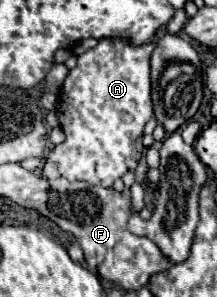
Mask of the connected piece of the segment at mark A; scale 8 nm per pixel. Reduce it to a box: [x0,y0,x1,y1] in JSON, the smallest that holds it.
[40,37,158,187]

